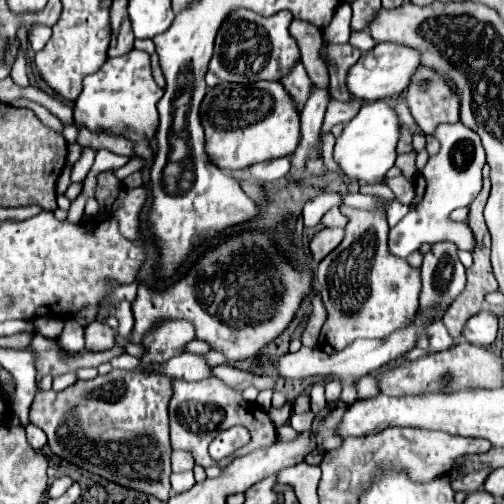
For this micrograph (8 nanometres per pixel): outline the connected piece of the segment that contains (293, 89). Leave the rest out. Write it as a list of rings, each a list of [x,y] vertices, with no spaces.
[[[301,62],[293,64],[293,68],[289,70],[289,74],[285,74],[281,78],[281,84],[293,96],[297,108],[301,110],[301,104],[305,104],[305,96],[309,96],[309,88],[313,86],[311,80],[309,80],[309,76],[307,76],[307,72],[305,72],[305,68],[303,68],[303,64]]]

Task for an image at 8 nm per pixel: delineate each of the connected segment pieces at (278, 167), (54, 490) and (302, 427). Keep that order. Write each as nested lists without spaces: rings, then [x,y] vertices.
[[[283,156],[283,158],[275,158],[275,160],[267,160],[261,164],[255,164],[249,168],[251,176],[255,180],[263,180],[263,182],[277,182],[283,176],[287,176],[291,172],[291,158]]]
[[[61,476],[61,478],[57,478],[53,484],[51,484],[51,488],[49,488],[49,496],[51,498],[59,498],[69,486],[71,486],[71,478],[69,476]]]
[[[313,412],[293,414],[293,416],[291,416],[291,420],[289,420],[289,424],[291,424],[291,426],[297,430],[297,432],[305,432],[305,430],[309,430],[309,428],[311,428],[313,418],[315,418],[315,414],[313,414]]]

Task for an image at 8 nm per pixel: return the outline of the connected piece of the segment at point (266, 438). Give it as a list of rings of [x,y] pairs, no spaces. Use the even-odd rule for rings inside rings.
[[[207,378],[207,380],[196,382],[173,380],[173,398],[169,402],[169,418],[171,418],[171,448],[191,452],[195,458],[195,464],[199,464],[203,468],[213,466],[213,464],[219,464],[223,468],[231,462],[231,456],[223,458],[223,460],[213,460],[207,452],[207,446],[221,430],[227,430],[235,424],[241,424],[251,432],[251,442],[245,448],[241,448],[241,452],[243,450],[251,452],[261,446],[269,446],[277,440],[275,424],[271,422],[269,414],[259,404],[245,402],[239,390],[229,388],[219,378]]]

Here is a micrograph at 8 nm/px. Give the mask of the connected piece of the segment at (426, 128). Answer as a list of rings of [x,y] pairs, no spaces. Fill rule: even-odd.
[[[421,66],[407,88],[409,110],[425,134],[433,134],[439,124],[459,122],[457,94],[437,72]]]

